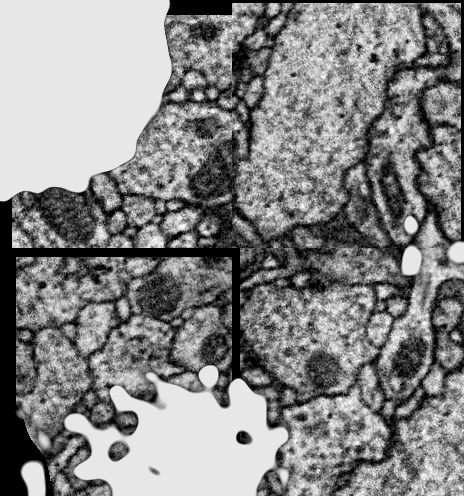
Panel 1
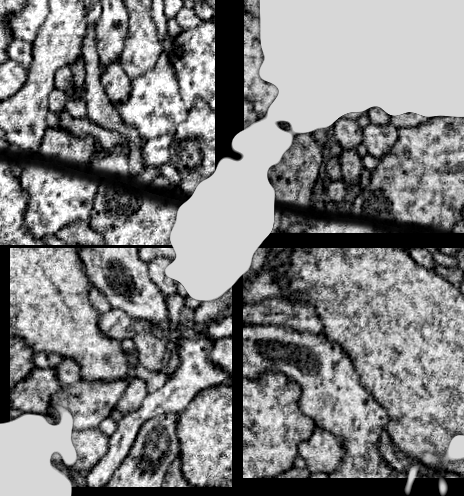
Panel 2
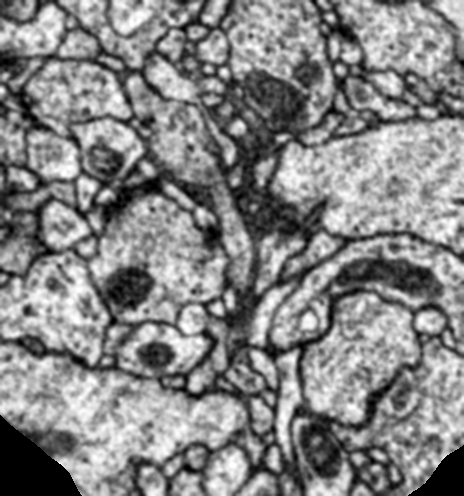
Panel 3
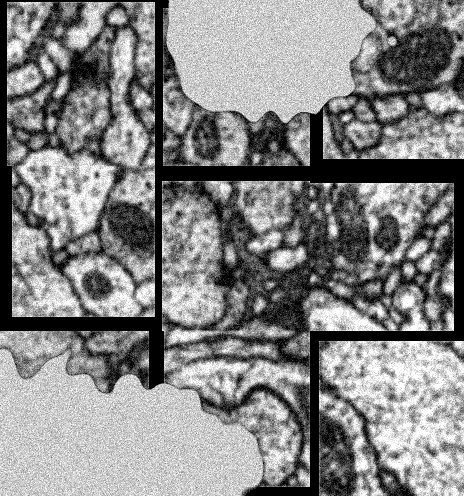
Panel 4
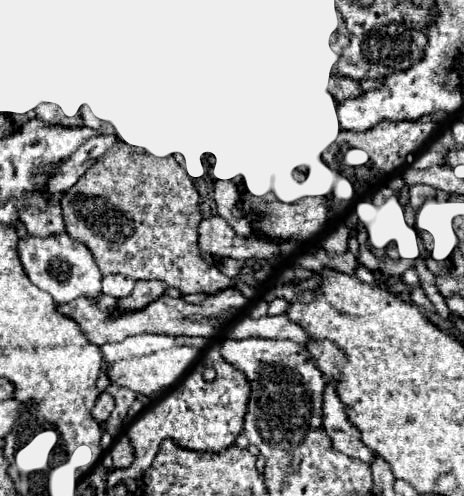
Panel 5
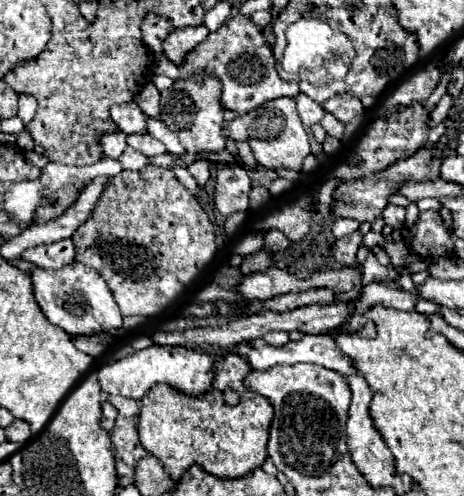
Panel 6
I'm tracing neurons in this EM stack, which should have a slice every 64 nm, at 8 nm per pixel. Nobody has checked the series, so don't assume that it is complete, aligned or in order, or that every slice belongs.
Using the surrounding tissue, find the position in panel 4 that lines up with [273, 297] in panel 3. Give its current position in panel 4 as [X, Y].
[220, 345]

